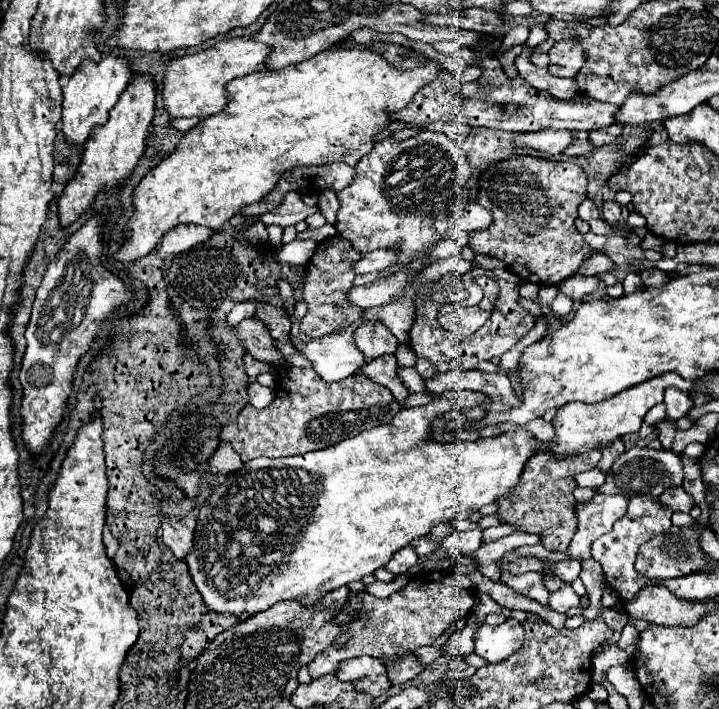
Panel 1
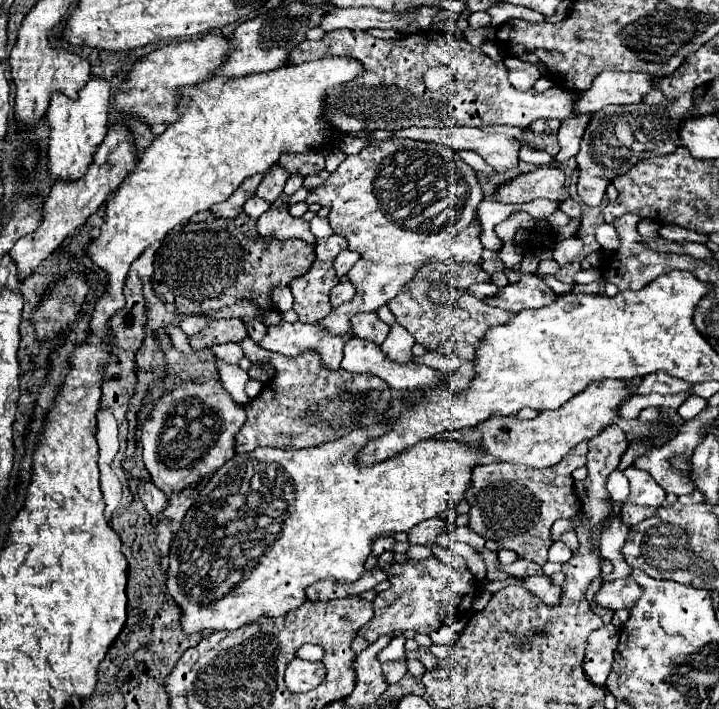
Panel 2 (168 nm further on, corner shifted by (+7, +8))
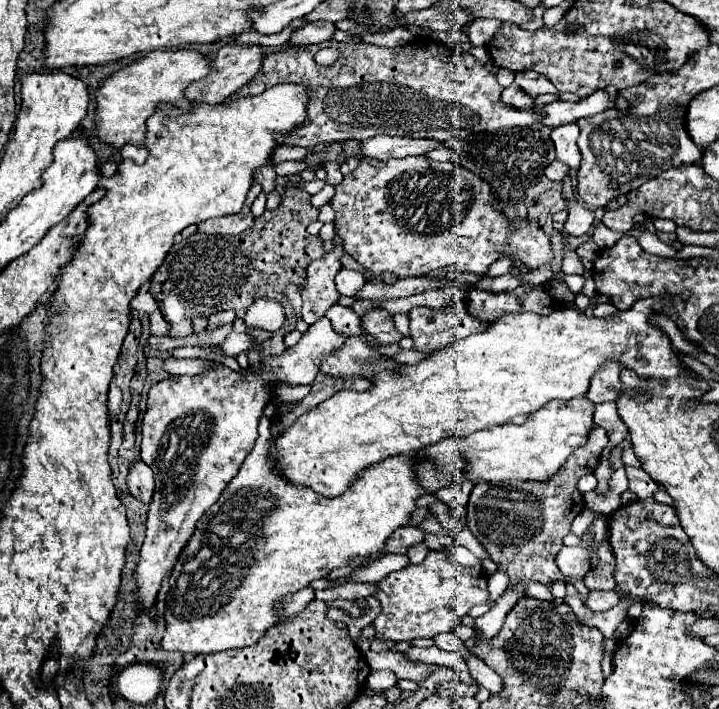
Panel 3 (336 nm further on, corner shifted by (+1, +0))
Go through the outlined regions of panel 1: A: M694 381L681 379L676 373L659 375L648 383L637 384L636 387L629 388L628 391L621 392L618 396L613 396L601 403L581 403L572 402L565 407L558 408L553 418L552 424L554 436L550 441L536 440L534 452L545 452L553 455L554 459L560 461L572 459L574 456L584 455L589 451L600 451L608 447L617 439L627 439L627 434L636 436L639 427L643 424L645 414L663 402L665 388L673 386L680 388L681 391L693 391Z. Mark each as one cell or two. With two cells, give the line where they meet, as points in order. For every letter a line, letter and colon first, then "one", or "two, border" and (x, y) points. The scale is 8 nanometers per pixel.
A: one

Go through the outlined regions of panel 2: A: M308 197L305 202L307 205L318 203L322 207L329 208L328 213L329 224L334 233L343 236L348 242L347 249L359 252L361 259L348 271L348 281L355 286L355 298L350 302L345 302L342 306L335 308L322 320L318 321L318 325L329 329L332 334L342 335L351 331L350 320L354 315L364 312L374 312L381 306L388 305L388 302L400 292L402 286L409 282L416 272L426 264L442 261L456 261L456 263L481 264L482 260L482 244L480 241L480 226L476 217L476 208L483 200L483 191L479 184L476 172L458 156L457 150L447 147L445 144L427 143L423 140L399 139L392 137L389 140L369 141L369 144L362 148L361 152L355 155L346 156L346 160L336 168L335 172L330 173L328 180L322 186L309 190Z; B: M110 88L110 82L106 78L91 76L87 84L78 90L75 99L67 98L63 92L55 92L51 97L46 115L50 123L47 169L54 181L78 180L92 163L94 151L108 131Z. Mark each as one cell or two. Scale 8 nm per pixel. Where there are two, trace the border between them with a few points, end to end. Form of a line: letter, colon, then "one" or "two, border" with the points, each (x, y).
A: one
B: one

